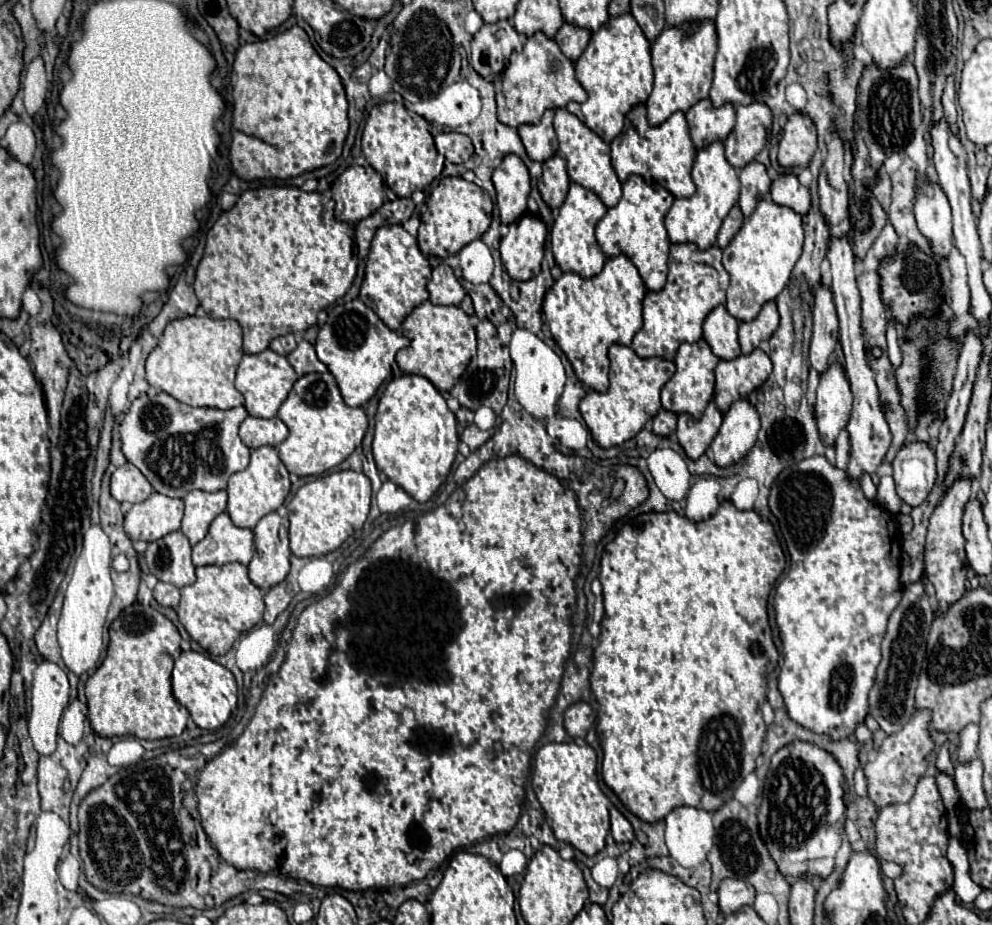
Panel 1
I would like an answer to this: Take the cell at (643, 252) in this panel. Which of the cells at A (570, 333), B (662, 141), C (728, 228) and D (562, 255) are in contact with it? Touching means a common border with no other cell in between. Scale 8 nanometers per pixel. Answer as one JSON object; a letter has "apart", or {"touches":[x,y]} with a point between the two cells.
{"A":{"touches":[632,264]},"B":{"touches":[651,179]},"C":"apart","D":{"touches":[595,236]}}

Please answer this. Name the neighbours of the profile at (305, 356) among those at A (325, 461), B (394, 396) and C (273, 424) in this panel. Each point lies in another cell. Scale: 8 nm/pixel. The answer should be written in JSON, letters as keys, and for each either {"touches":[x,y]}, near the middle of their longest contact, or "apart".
{"A":{"touches":[313,372]},"B":"apart","C":"apart"}

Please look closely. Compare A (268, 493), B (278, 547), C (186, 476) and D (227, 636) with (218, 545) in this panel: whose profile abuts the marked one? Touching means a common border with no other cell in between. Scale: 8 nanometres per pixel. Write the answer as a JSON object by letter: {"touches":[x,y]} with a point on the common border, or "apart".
{"A":{"touches":[236,524]},"B":{"touches":[254,547]},"C":"apart","D":{"touches":[223,564]}}

